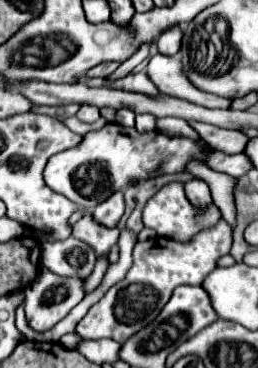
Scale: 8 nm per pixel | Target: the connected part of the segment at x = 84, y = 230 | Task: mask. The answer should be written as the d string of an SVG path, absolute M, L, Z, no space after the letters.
M87 213L83 219L79 219L75 223L75 239L87 243L99 257L107 257L109 249L113 243L117 243L119 237L119 229L103 229L103 225L95 225L95 221L91 221L91 213Z

